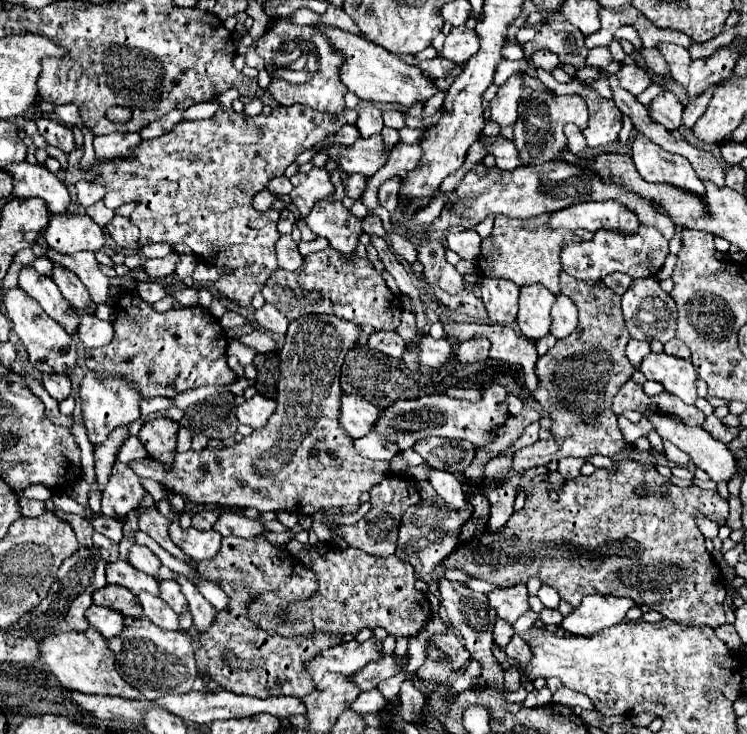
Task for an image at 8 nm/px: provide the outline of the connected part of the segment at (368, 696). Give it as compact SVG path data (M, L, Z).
M374 688L369 692L362 692L360 696L350 705L349 709L358 713L379 714L384 710L386 705L372 703L372 699L376 701L380 699L380 692L377 688Z

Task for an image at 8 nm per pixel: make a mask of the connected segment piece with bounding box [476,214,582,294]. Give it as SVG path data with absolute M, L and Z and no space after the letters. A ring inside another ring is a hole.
M542 214L530 220L512 220L512 218L496 218L490 238L482 240L482 254L476 260L480 274L506 278L516 282L518 286L524 284L544 284L550 292L558 294L558 274L562 270L560 252L568 244L582 242L580 236L568 230L552 230L548 226L550 214Z

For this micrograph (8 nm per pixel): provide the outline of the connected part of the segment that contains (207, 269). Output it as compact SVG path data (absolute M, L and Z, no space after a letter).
M198 264L192 278L196 282L216 282L220 280L220 272L216 266L210 266L210 264Z

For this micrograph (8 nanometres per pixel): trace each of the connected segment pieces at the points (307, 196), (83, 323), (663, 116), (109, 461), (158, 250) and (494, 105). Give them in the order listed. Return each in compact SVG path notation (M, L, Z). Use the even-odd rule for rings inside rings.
M312 168L308 174L298 172L290 178L290 182L294 186L290 192L290 198L292 198L292 204L298 208L302 218L306 218L306 214L312 210L314 202L318 202L334 192L328 170Z
M84 316L80 320L76 334L80 342L84 344L84 348L100 348L110 342L114 330L112 330L112 322L100 320L96 316Z
M662 92L650 104L650 116L668 130L682 126L682 114L684 114L684 104L672 92Z
M118 426L102 444L96 446L94 458L96 458L96 478L98 478L100 490L104 490L110 470L112 470L112 464L116 462L116 454L128 438L128 428L130 426Z
M148 244L148 246L144 246L142 248L142 256L146 256L146 258L160 258L162 254L168 254L172 248L168 246L168 244Z
M516 72L506 80L506 84L498 88L496 98L490 102L490 120L496 122L500 128L512 126L516 122L522 88L524 86L520 80L520 72Z

